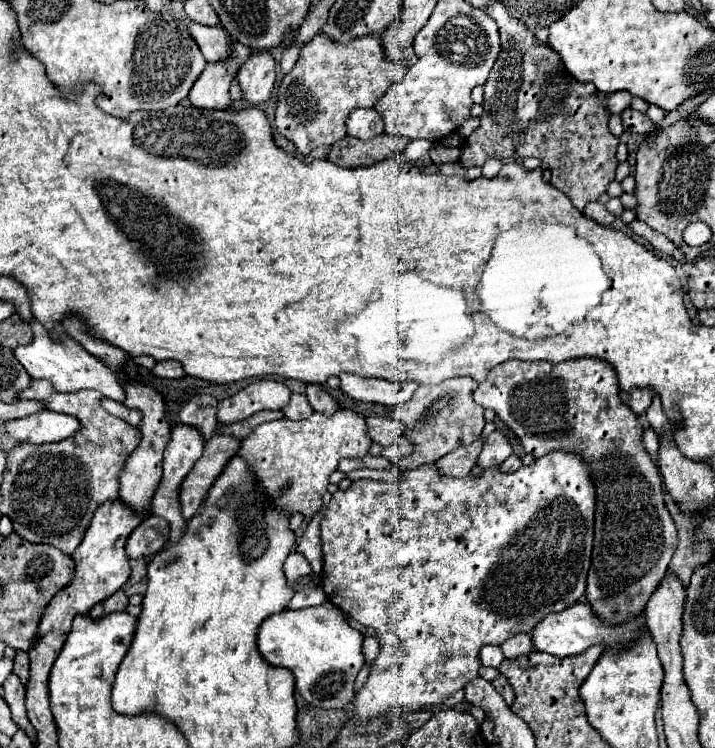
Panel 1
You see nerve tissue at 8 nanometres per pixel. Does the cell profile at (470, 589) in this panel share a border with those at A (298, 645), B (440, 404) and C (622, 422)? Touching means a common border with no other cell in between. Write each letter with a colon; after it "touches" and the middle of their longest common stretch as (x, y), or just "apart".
A: touches (335, 605)
B: touches (420, 465)
C: touches (594, 503)

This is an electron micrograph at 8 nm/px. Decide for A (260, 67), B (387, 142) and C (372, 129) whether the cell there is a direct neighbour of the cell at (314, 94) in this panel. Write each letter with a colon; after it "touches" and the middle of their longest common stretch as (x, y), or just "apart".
A: touches (275, 87)
B: touches (339, 139)
C: touches (351, 112)

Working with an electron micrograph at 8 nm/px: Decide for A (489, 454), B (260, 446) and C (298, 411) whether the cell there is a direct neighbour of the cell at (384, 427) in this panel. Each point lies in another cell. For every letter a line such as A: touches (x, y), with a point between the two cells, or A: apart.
A: apart
B: touches (367, 429)
C: apart

